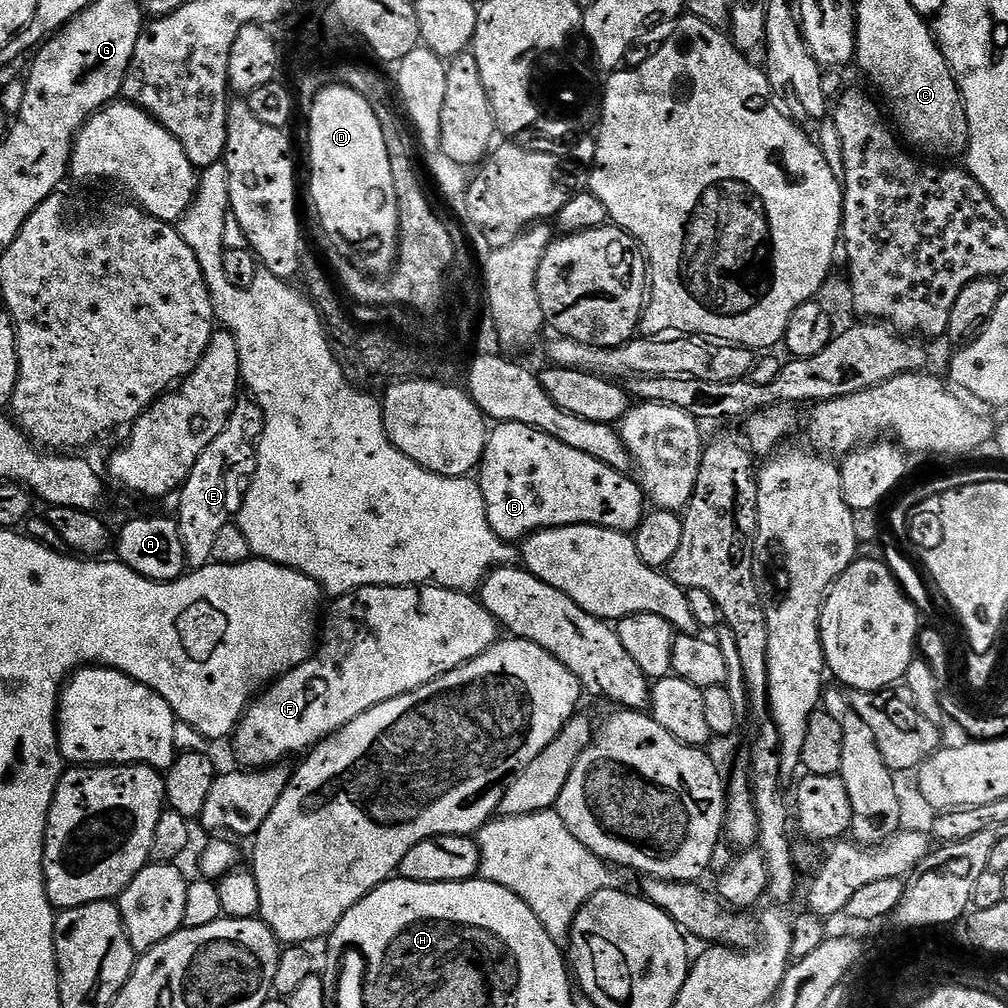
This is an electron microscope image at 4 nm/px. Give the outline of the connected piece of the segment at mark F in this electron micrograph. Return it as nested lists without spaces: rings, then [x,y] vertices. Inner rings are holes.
[[[366,586],[365,588],[355,588],[353,592],[347,592],[342,597],[331,601],[332,609],[327,609],[322,620],[322,643],[315,649],[314,655],[306,662],[302,662],[294,670],[272,681],[263,692],[259,693],[248,705],[243,718],[236,725],[234,741],[236,740],[236,752],[240,755],[239,767],[244,770],[265,770],[284,762],[287,756],[292,756],[295,752],[299,754],[307,753],[316,747],[322,740],[333,736],[335,732],[345,728],[358,714],[386,702],[390,698],[398,698],[402,694],[410,694],[430,682],[434,682],[439,676],[444,676],[450,670],[462,666],[467,660],[478,658],[496,643],[501,635],[502,629],[492,615],[480,605],[479,599],[475,595],[467,592],[456,592],[453,588],[438,588],[435,586],[409,586],[406,588],[383,588],[382,586]]]

